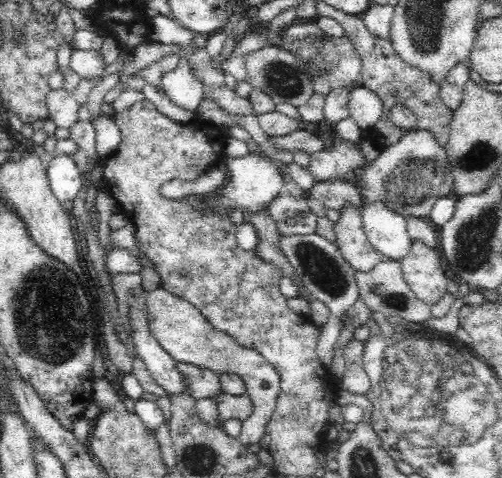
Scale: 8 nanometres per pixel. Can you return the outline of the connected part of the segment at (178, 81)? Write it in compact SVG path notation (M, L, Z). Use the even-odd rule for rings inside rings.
M179 63L172 72L164 74L161 89L170 102L187 112L195 113L204 98L204 85L190 72L190 67Z

